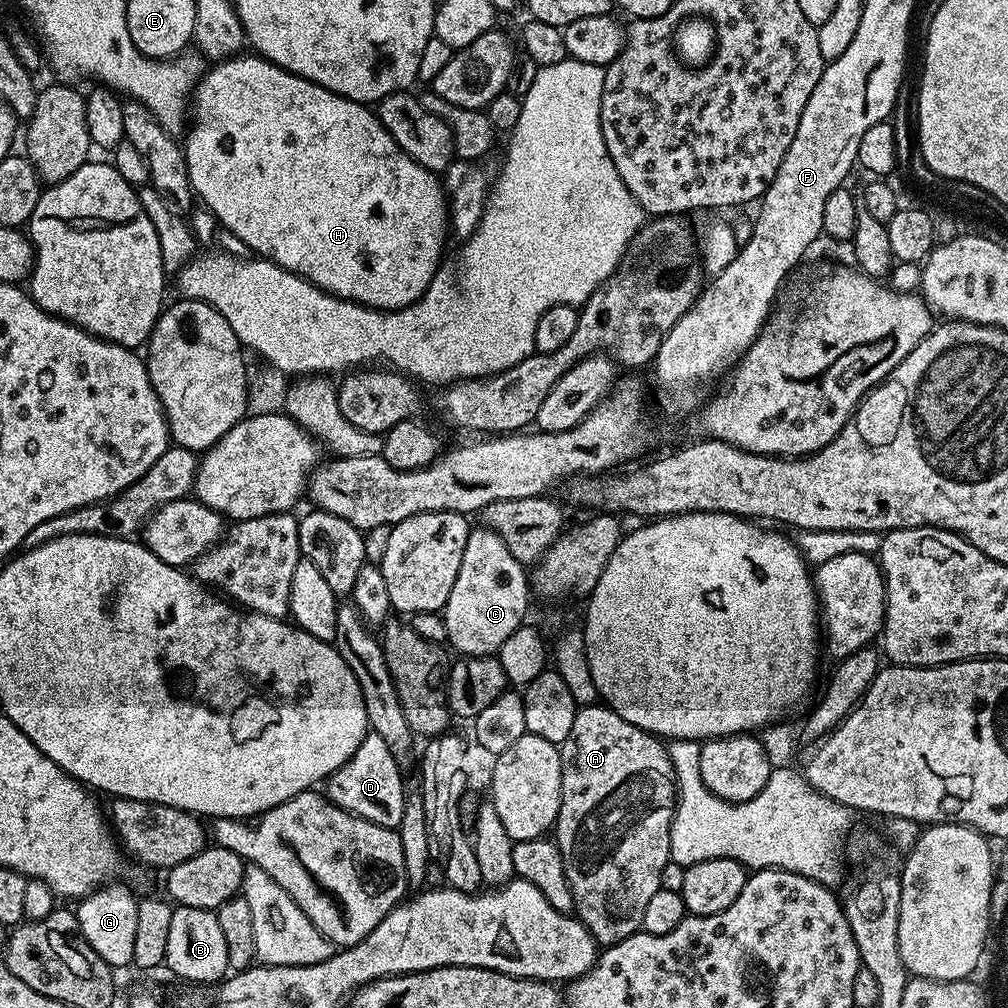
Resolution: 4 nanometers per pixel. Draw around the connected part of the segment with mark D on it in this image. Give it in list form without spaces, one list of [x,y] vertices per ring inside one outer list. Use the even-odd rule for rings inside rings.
[[[369,731],[363,742],[358,746],[358,750],[354,750],[352,757],[332,776],[328,777],[326,781],[326,787],[328,787],[326,795],[333,804],[350,814],[354,814],[358,818],[366,818],[378,826],[399,829],[406,795],[404,776],[400,773],[400,768],[402,768],[401,761],[396,760],[394,754],[390,754],[390,746],[386,746],[386,742],[378,734]]]

